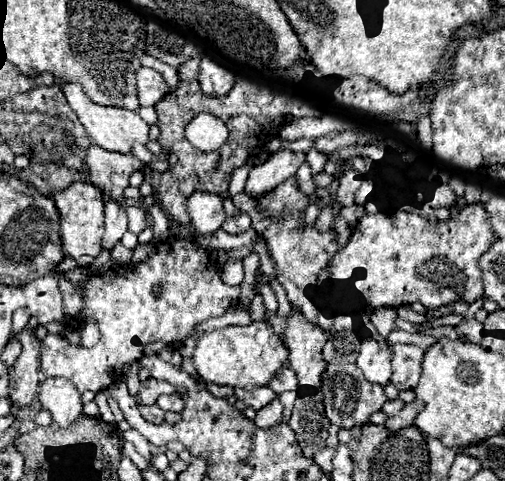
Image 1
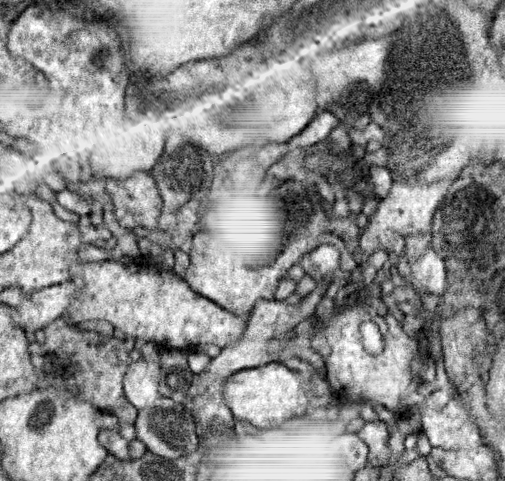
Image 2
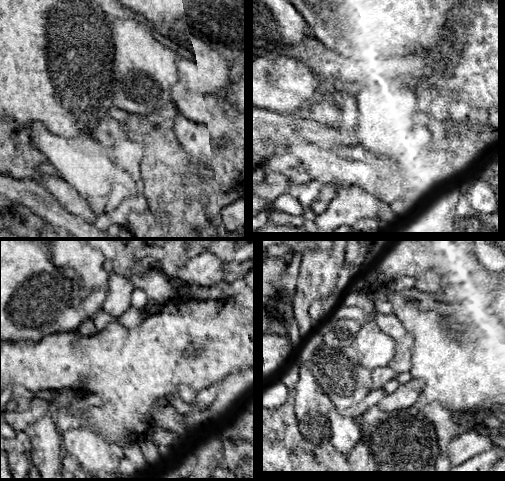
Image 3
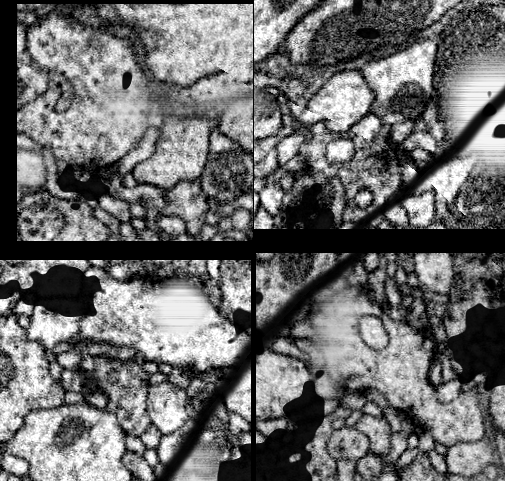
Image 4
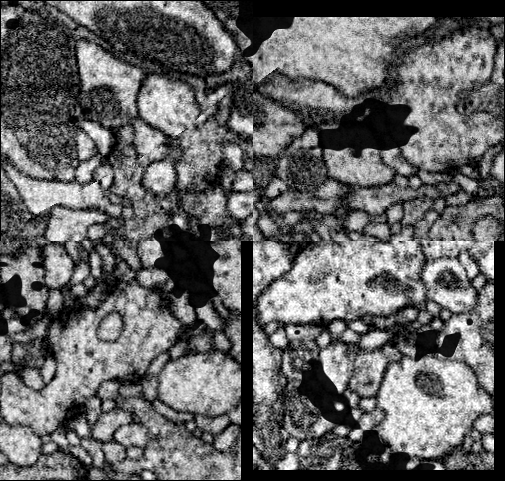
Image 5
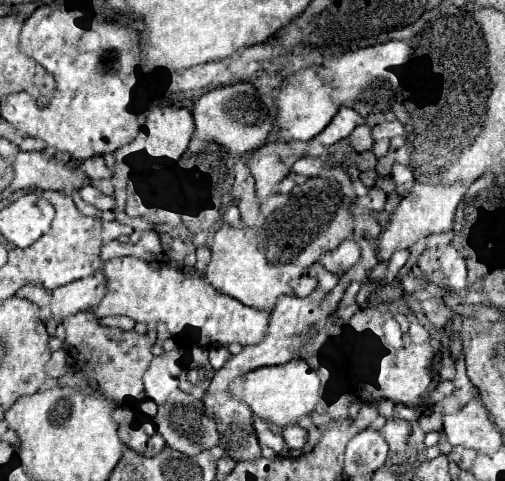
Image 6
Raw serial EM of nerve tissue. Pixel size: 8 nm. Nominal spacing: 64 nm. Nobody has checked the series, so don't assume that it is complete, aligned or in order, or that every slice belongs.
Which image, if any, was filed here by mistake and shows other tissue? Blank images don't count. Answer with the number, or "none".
none

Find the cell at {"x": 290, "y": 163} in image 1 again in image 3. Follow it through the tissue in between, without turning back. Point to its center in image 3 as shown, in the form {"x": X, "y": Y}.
{"x": 236, "y": 217}

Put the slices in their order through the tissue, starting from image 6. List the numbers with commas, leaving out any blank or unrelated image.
6, 2, 4, 5, 1, 3

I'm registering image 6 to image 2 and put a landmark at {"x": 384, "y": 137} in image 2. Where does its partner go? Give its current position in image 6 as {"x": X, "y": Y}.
{"x": 407, "y": 135}

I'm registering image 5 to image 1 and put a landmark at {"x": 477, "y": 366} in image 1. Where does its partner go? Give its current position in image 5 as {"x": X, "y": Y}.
{"x": 434, "y": 373}

